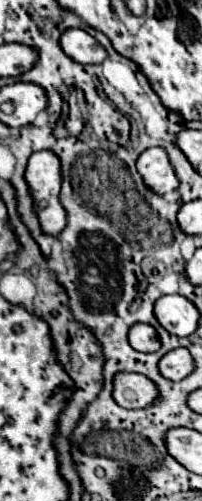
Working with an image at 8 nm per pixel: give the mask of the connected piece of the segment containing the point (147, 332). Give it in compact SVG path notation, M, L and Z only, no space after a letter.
M146 323L132 325L132 329L128 331L128 343L132 345L132 349L136 349L140 353L152 353L152 351L160 349L156 331Z

